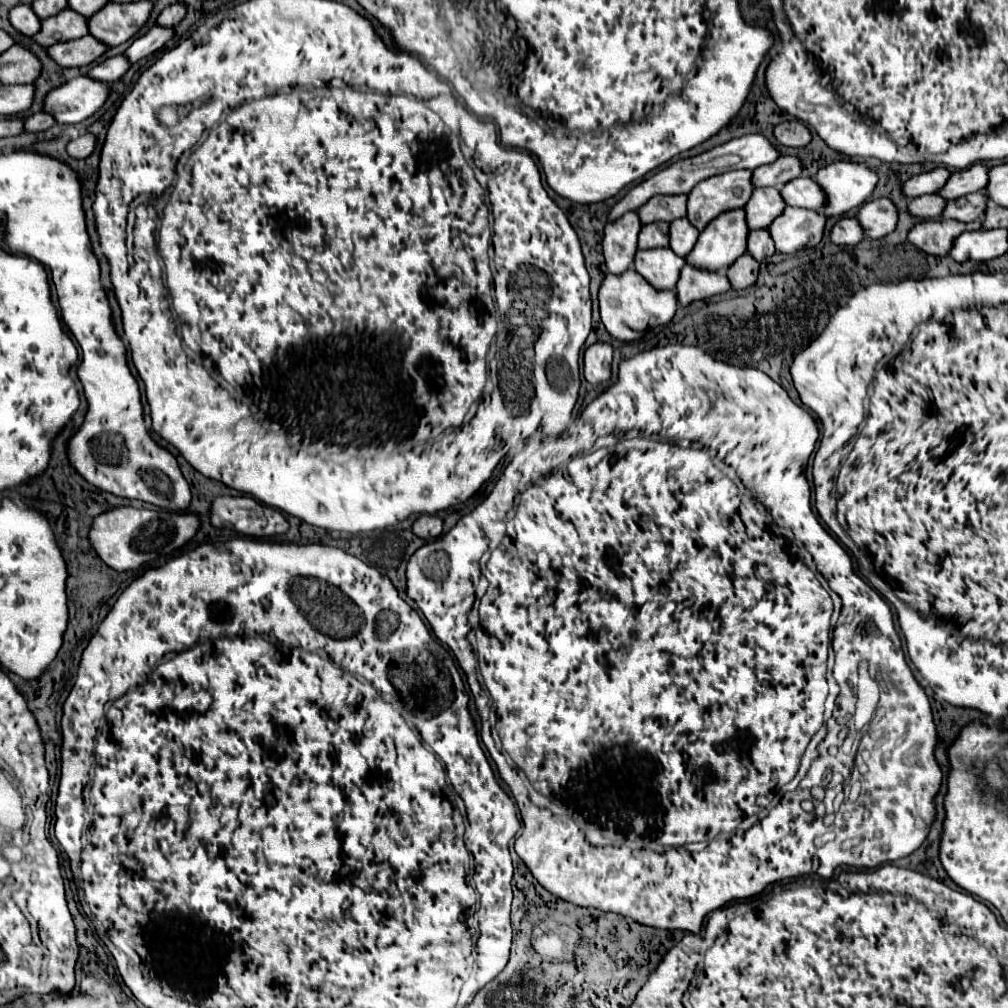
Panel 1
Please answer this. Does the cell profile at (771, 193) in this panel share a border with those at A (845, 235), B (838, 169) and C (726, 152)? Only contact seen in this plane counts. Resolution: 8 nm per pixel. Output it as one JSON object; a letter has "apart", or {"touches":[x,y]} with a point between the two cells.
{"A":"apart","B":"apart","C":"apart"}

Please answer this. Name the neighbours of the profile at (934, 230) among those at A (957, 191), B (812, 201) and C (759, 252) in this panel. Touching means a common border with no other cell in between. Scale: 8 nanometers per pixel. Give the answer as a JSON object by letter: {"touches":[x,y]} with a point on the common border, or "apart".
{"A":"apart","B":"apart","C":"apart"}

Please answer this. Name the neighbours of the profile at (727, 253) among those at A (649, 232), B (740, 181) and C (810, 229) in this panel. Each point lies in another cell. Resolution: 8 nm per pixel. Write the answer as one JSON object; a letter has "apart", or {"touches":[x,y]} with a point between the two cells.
{"A":"apart","B":{"touches":[720,215]},"C":"apart"}

